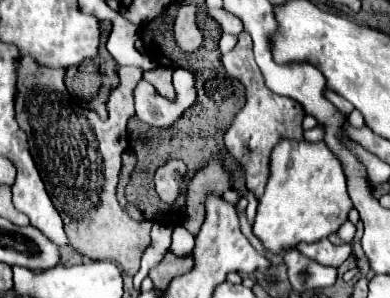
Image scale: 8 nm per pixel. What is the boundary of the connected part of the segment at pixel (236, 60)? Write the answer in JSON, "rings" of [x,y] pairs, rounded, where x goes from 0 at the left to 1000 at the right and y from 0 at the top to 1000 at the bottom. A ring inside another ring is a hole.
{"rings":[[[628,104],[613,117],[613,138],[597,158],[597,171],[572,185],[572,225],[592,258],[603,258],[618,285],[628,285],[628,312],[633,312],[628,359],[603,386],[592,426],[577,446],[577,493],[592,513],[592,527],[623,560],[633,634],[654,654],[654,668],[664,668],[690,587],[695,493],[726,460],[777,466],[772,406],[777,406],[782,372],[772,366],[772,352],[762,352],[762,339],[726,319],[705,319],[700,305],[679,292],[674,252],[649,198],[649,151]],[[756,359],[762,359],[762,379],[756,379]]]}

